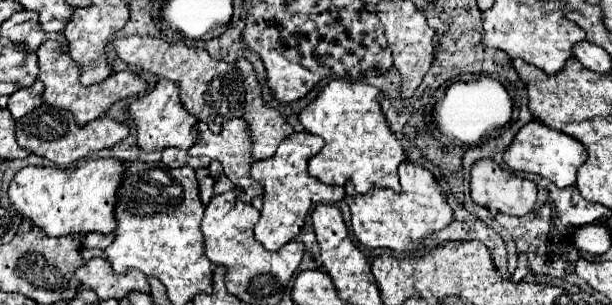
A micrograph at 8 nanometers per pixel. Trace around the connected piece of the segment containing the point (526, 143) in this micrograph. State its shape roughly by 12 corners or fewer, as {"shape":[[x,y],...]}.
{"shape":[[523,125],[503,155],[513,171],[575,185],[587,159],[577,139]]}

